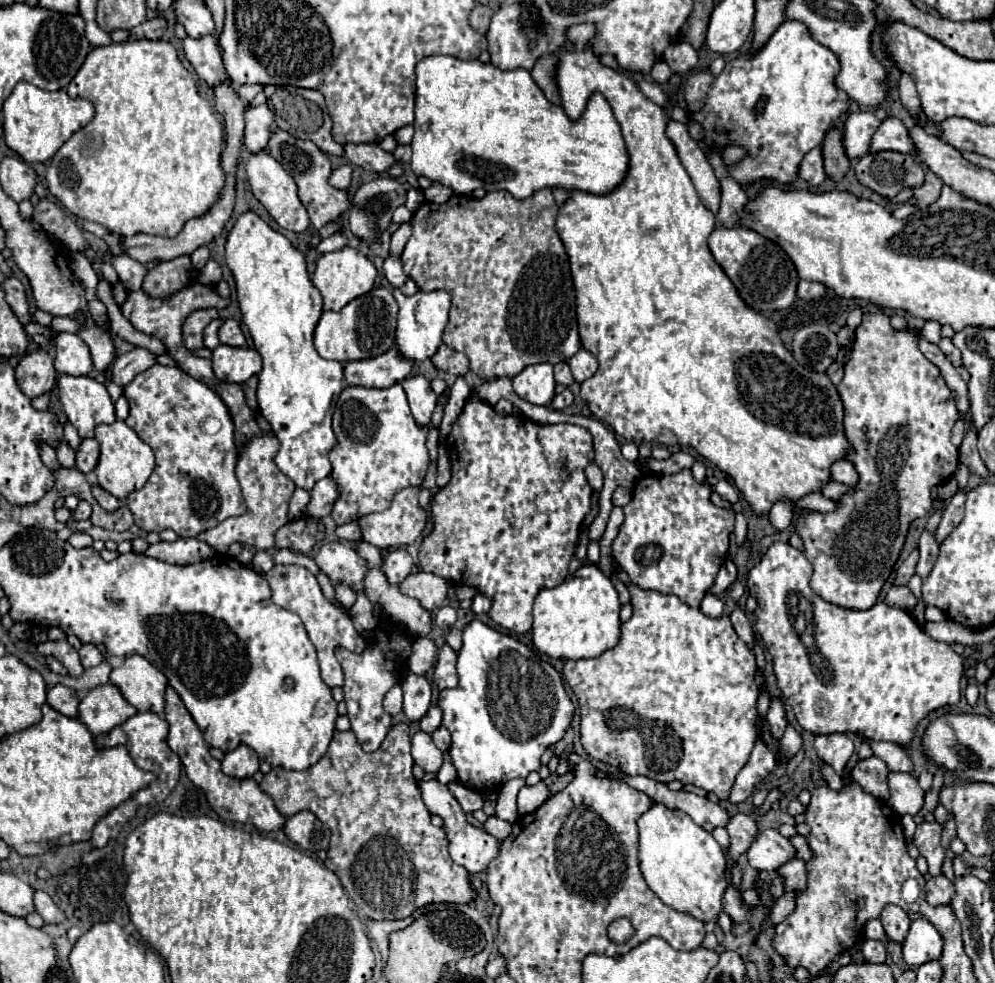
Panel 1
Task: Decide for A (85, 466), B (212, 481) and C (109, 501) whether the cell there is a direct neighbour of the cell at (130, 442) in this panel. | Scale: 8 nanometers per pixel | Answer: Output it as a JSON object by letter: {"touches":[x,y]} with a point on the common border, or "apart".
{"A":{"touches":[99,455]},"B":{"touches":[154,455]},"C":{"touches":[108,492]}}

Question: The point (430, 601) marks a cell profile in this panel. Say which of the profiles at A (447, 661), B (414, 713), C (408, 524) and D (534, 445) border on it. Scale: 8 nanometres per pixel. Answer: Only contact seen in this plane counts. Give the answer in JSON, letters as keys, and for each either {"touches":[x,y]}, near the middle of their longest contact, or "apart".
{"A":"apart","B":"apart","C":"apart","D":{"touches":[433,574]}}

